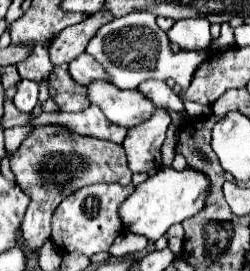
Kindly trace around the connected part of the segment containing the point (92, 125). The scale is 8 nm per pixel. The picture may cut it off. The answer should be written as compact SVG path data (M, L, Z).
M89 106L83 112L77 114L69 114L69 112L57 112L57 114L49 114L43 112L35 118L31 118L31 126L41 126L41 124L59 124L69 128L71 132L83 134L83 136L95 136L95 138L103 138L115 144L123 144L127 130L125 128L115 128L115 124L111 124L99 106Z

